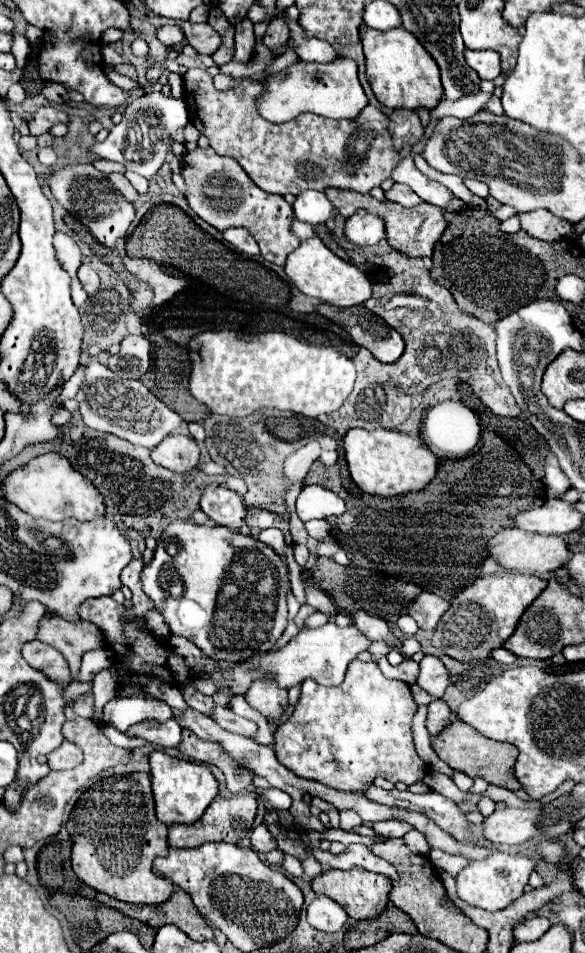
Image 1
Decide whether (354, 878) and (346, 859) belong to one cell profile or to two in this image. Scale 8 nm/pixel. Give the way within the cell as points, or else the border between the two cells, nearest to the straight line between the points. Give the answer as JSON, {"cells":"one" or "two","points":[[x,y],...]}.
{"cells":"two","points":[[324,869],[350,869],[354,866],[361,866],[362,868],[369,870],[370,872],[377,872],[378,874],[387,876],[391,879]]}

